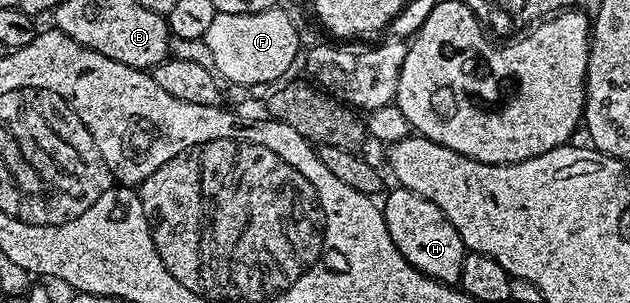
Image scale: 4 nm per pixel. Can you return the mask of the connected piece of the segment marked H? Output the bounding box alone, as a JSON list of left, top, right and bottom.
[382,186,468,284]

